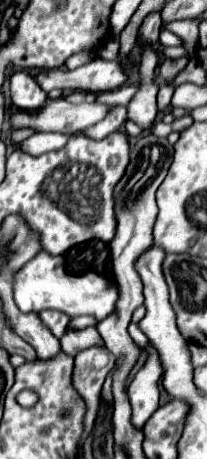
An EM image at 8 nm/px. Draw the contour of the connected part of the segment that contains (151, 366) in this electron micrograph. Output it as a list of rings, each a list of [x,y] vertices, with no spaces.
[[[147,343],[143,347],[143,351],[147,353],[147,359],[129,385],[133,419],[135,419],[135,423],[139,423],[139,427],[143,427],[147,423],[147,419],[159,407],[159,381],[163,375],[163,365],[161,365],[159,355],[155,353],[155,347],[151,347],[151,343]]]

